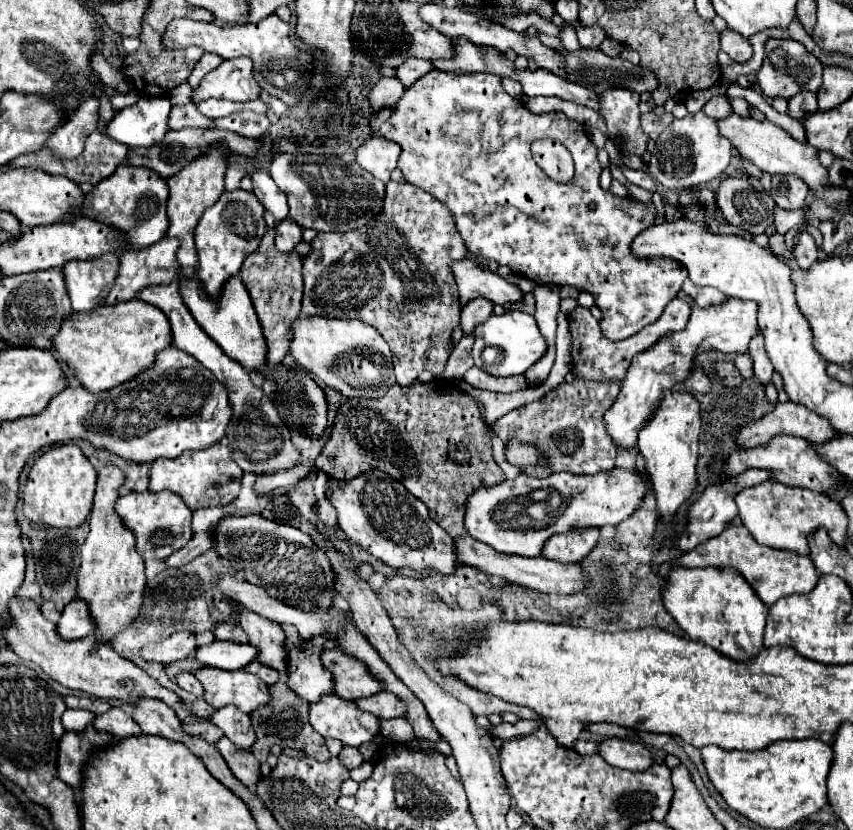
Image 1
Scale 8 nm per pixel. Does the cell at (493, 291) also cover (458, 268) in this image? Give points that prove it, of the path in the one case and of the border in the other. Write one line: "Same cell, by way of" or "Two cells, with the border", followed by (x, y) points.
Same cell, by way of (476, 283)

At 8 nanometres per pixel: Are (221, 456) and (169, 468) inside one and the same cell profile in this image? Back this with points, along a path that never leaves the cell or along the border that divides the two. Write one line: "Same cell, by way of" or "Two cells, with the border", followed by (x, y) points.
Same cell, by way of (200, 465)

